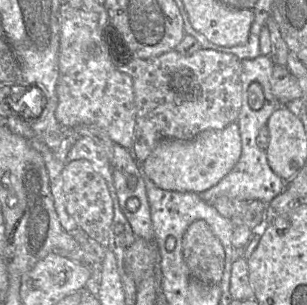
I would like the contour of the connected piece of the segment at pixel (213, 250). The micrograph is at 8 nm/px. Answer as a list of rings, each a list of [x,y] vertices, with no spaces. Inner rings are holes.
[[[200,219],[188,226],[182,239],[182,249],[190,278],[206,284],[220,284],[225,251],[207,222]]]

